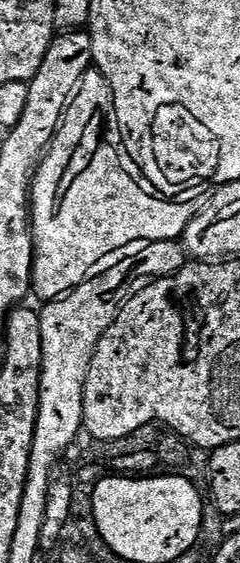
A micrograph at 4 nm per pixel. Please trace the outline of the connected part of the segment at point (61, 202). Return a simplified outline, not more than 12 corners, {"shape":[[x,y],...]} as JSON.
{"shape":[[90,68],[31,191],[34,295],[178,241],[202,199],[133,178]]}

